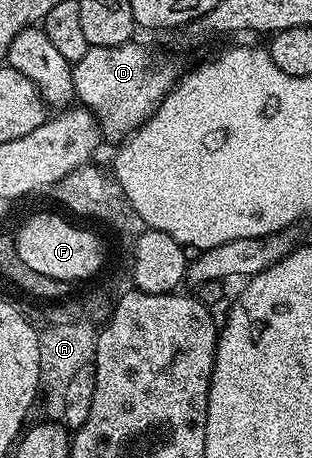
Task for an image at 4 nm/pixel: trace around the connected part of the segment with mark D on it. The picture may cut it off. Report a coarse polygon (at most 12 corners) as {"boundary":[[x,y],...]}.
{"boundary":[[92,45],[75,98],[103,138],[135,133],[180,80],[146,45]]}

